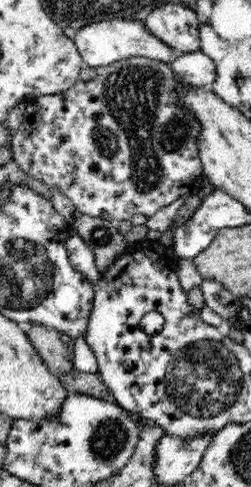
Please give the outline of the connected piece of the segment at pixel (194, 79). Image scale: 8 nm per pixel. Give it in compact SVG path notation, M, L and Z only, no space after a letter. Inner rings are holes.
M201 50L182 54L171 66L180 81L189 85L208 88L216 78L216 63Z

